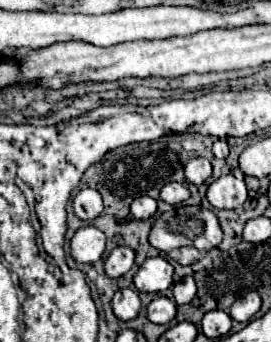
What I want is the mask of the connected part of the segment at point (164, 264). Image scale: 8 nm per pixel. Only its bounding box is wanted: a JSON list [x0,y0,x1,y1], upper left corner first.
[133,258,173,292]

